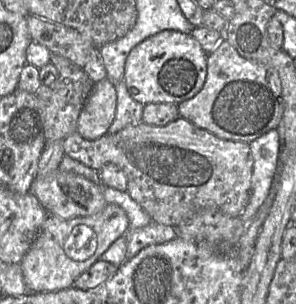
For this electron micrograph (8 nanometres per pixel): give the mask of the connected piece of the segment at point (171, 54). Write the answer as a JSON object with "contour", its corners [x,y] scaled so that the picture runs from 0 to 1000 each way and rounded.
{"contour":[[[551,99],[459,148],[436,174],[419,266],[439,316],[463,336],[608,342],[659,316],[686,286],[699,243],[699,184],[645,112]]]}

